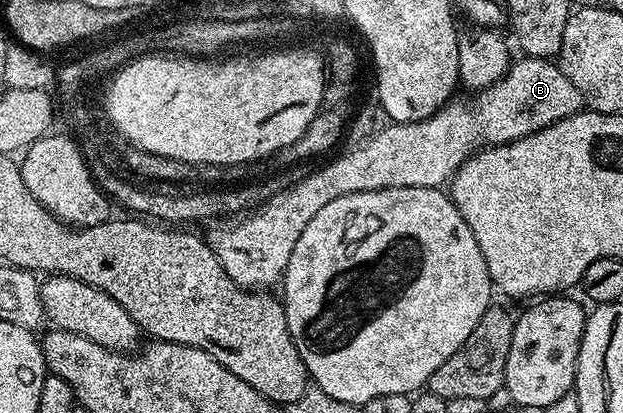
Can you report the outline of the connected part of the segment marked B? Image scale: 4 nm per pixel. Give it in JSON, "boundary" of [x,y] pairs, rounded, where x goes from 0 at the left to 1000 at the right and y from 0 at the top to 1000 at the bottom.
{"boundary":[[[836,136],[831,150],[828,143],[814,177],[791,208],[754,225],[751,232],[754,237],[729,235],[713,257],[706,257],[692,283],[671,295],[620,300],[612,317],[584,337],[578,346],[581,354],[544,375],[536,392],[509,407],[491,433],[472,443],[457,462],[446,465],[398,523],[376,535],[369,545],[376,545],[369,557],[358,559],[339,586],[342,615],[352,630],[358,659],[364,659],[364,668],[377,678],[377,688],[392,692],[396,702],[419,707],[427,697],[438,697],[432,692],[441,690],[443,683],[446,690],[456,676],[461,630],[467,630],[467,610],[474,610],[474,591],[480,584],[480,571],[486,571],[486,552],[493,552],[493,542],[499,542],[499,530],[506,525],[506,513],[531,494],[531,484],[544,484],[544,475],[557,475],[563,465],[589,465],[615,455],[713,453],[753,375],[766,370],[774,358],[804,354],[809,344],[825,344],[839,329],[852,329],[872,310],[889,305],[913,276],[928,274],[936,257],[929,213],[923,213],[923,203],[917,203],[917,194],[904,184],[900,162],[892,148],[848,136]]]}

